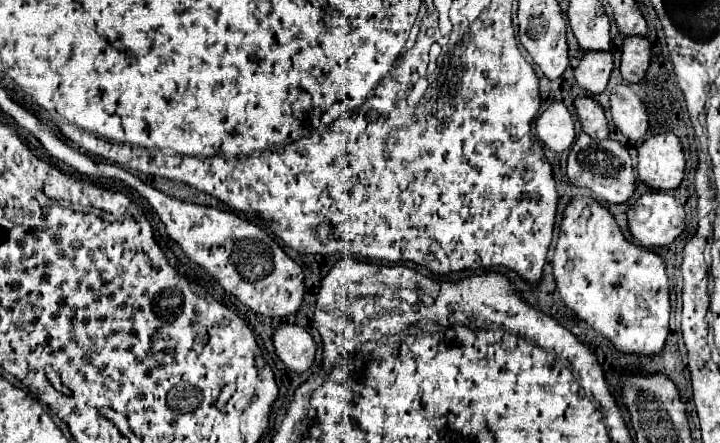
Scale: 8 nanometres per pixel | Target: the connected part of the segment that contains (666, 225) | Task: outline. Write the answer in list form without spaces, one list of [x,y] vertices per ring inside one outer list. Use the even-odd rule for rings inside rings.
[[[645,192],[629,210],[629,228],[641,246],[671,244],[685,228],[683,204],[669,192]]]

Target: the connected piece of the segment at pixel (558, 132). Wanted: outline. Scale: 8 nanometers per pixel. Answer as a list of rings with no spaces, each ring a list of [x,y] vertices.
[[[543,112],[535,122],[535,132],[539,140],[557,154],[575,142],[575,122],[569,112]]]

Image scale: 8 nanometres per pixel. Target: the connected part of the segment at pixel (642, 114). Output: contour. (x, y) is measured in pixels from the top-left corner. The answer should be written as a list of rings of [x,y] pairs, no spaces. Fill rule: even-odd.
[[[619,84],[611,94],[611,116],[617,130],[631,142],[643,140],[649,130],[649,118],[641,98],[627,86]]]

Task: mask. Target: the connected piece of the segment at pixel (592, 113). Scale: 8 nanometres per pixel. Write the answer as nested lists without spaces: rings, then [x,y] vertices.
[[[589,96],[577,98],[575,108],[579,114],[579,122],[585,134],[589,134],[595,140],[603,140],[609,136],[609,124],[605,118],[605,110]]]

